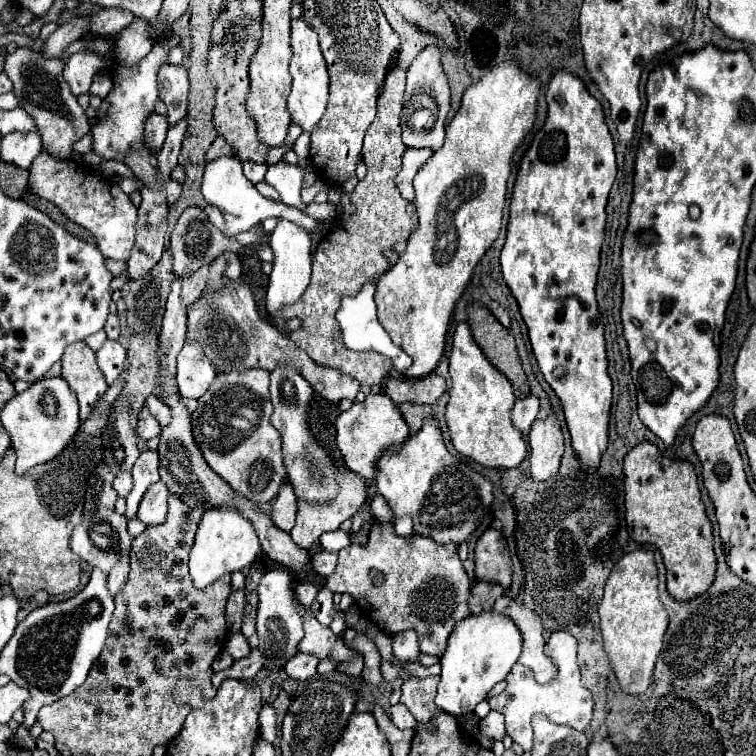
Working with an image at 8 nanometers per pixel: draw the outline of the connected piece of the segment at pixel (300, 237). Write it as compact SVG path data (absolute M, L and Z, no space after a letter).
M280 219L270 233L270 247L274 249L274 269L270 273L266 309L270 315L276 315L280 309L294 305L310 283L310 235L300 225Z

